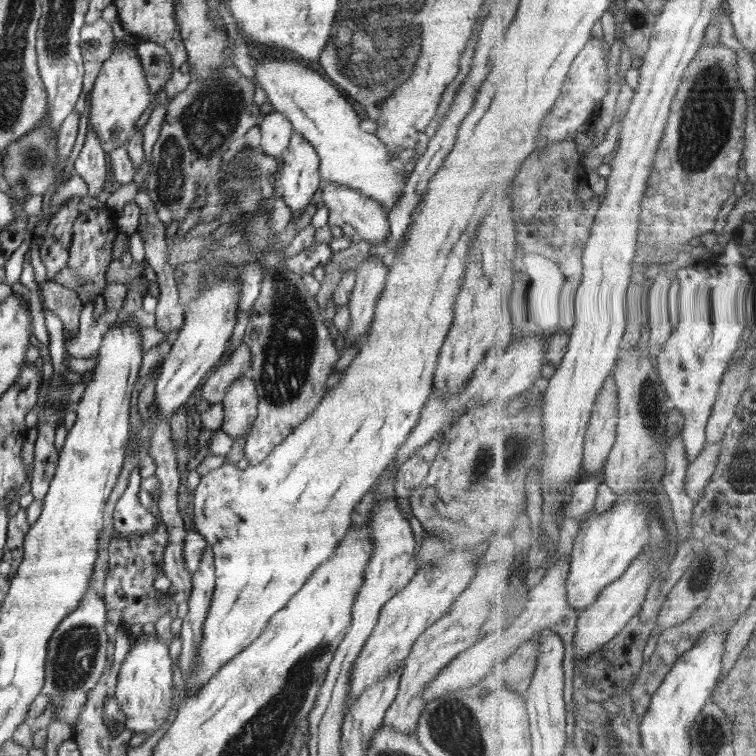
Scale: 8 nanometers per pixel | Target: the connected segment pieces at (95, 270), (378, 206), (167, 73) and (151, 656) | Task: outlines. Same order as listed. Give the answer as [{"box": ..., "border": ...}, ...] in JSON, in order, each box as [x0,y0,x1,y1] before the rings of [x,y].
[{"box":[53,207,120,306],"border":[[[93,207],[88,212],[80,213],[73,226],[68,266],[58,271],[58,275],[53,278],[53,281],[63,288],[76,292],[84,306],[86,299],[92,299],[95,295],[104,293],[107,286],[106,270],[113,260],[112,246],[120,230],[117,222],[112,220],[110,211]]]},{"box":[322,181,390,246],"border":[[[332,181],[322,182],[322,200],[329,209],[328,224],[330,228],[345,224],[352,225],[357,238],[362,238],[374,246],[382,243],[388,239],[388,231],[390,231],[390,224],[388,224],[387,213],[382,208],[382,203],[376,202],[374,199],[354,190],[354,188],[338,185]]]},{"box":[136,40,174,95],"border":[[[148,40],[140,42],[136,49],[149,85],[148,89],[150,94],[154,95],[164,88],[171,78],[172,69],[174,69],[172,56],[164,46]]]},{"box":[112,631,174,737],"border":[[[155,631],[140,632],[140,636],[133,638],[130,652],[120,664],[115,694],[112,697],[126,716],[126,723],[121,728],[132,730],[134,734],[146,734],[148,737],[160,730],[160,726],[170,716],[170,706],[174,700],[172,664],[168,646]]]}]

